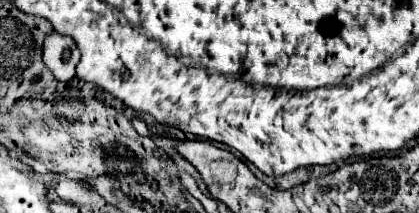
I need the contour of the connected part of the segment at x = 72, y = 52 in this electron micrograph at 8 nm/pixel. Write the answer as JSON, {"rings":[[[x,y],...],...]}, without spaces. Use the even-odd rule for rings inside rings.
{"rings":[[[54,29],[44,37],[42,59],[58,81],[70,81],[76,75],[80,49],[72,37]]]}

